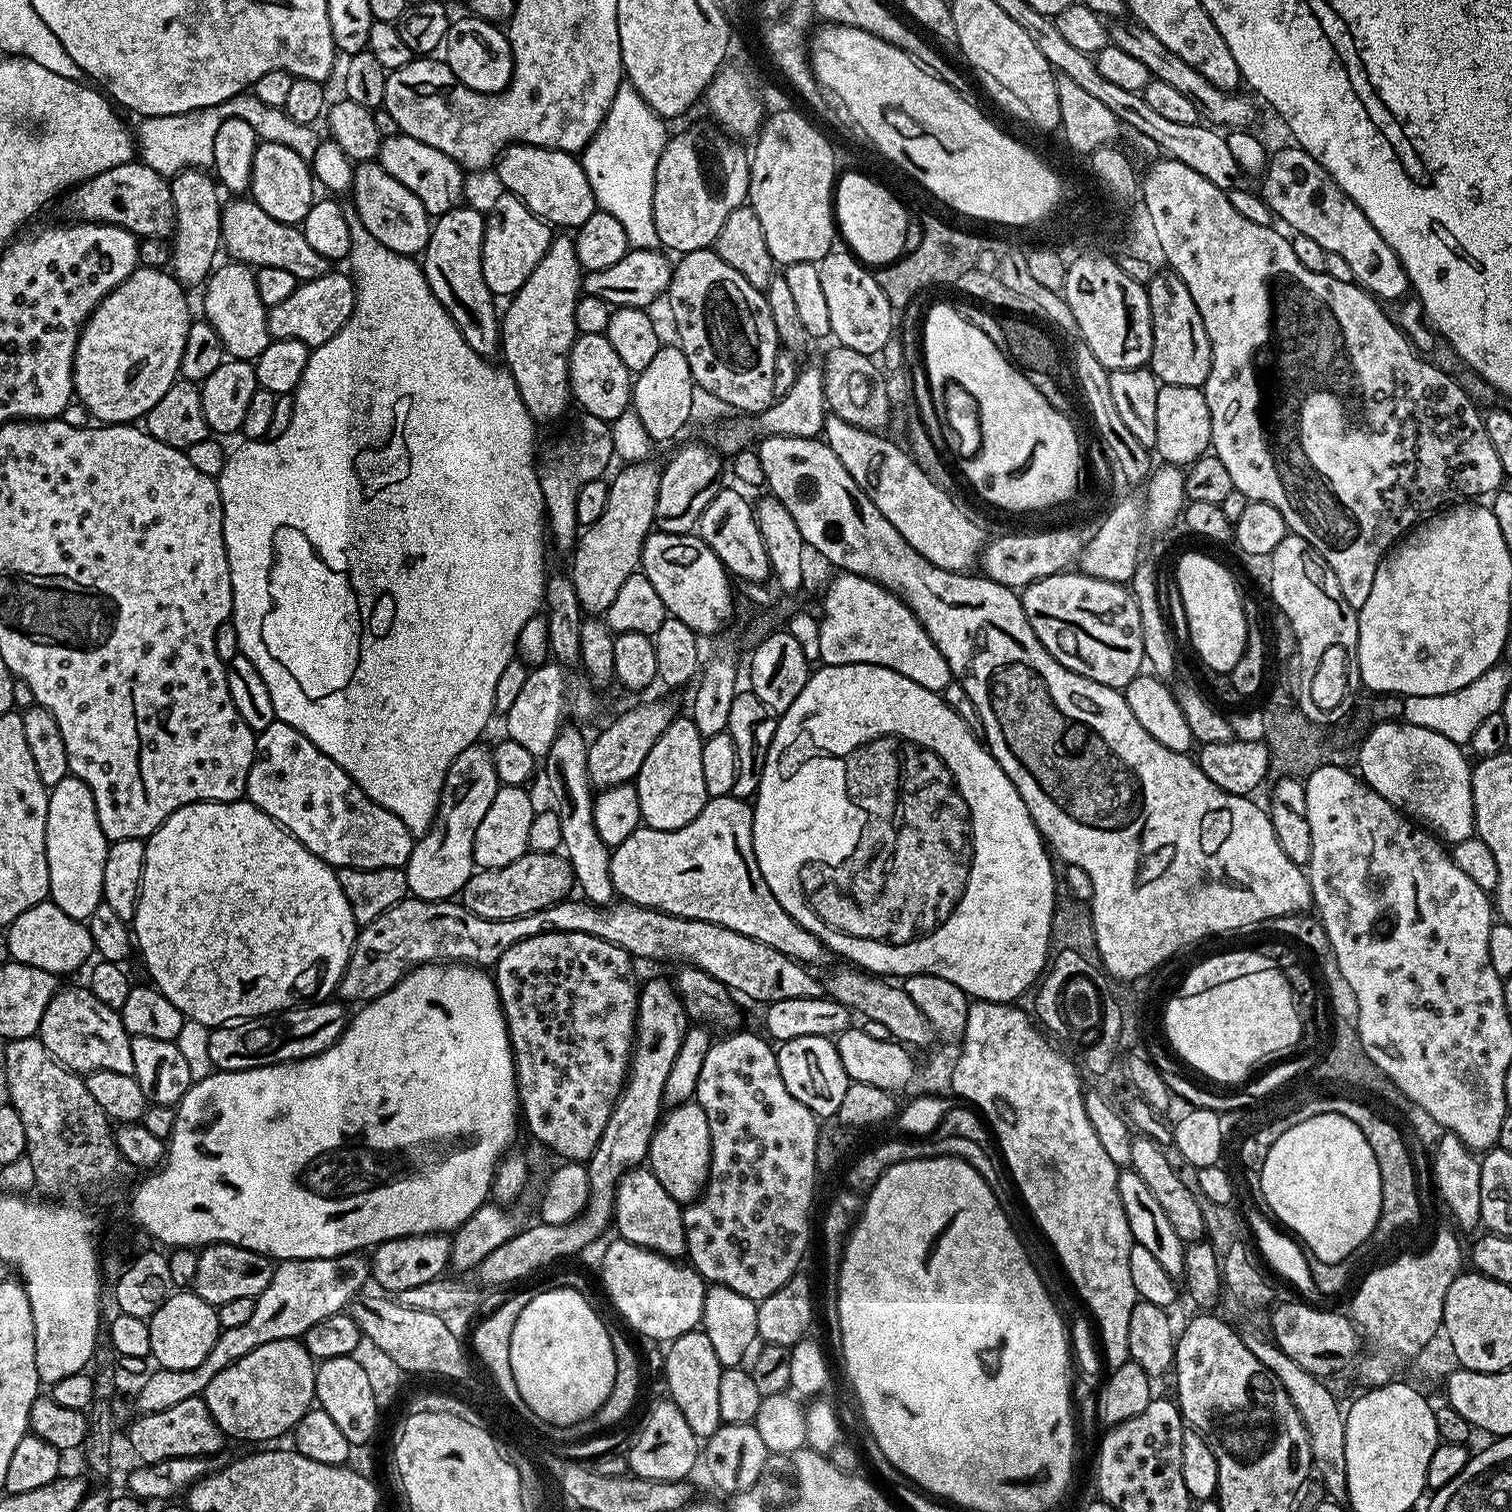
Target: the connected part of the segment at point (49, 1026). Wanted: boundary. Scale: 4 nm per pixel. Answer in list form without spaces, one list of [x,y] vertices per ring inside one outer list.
[[[87,986],[61,987],[57,990],[54,998],[50,998],[50,1006],[46,1006],[46,1014],[42,1014],[38,1038],[57,1062],[74,1073],[87,1074],[98,1070],[115,1070],[118,1074],[132,1074],[134,1070],[134,1054],[130,1054],[132,1037],[122,1026],[119,1011],[98,1002],[98,998],[94,998],[94,994]]]

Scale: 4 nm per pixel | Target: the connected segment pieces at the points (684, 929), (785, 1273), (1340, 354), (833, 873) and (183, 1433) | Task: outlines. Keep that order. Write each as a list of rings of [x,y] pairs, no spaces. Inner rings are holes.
[[[405,898],[399,900],[390,910],[386,910],[378,918],[374,918],[374,922],[363,925],[357,931],[356,945],[352,948],[352,956],[348,959],[346,970],[340,979],[340,986],[338,989],[338,996],[341,1001],[349,1002],[348,1000],[360,1000],[359,1002],[367,1002],[370,1000],[377,1000],[382,994],[389,992],[393,986],[398,983],[401,978],[408,975],[409,971],[413,968],[419,968],[422,964],[434,964],[437,962],[459,962],[469,966],[494,966],[502,958],[502,954],[506,954],[506,950],[510,950],[510,946],[514,946],[518,942],[522,942],[526,938],[534,938],[538,934],[554,934],[555,932],[581,932],[582,934],[590,934],[602,938],[606,942],[610,942],[614,946],[624,948],[628,952],[629,957],[637,958],[641,956],[644,960],[684,960],[680,962],[687,962],[691,967],[701,968],[706,974],[710,974],[718,982],[722,982],[725,988],[731,990],[733,993],[741,992],[744,996],[749,996],[752,1000],[764,1000],[763,1002],[771,1002],[773,1000],[785,1000],[786,998],[818,998],[824,996],[826,992],[825,985],[822,980],[816,976],[811,976],[809,969],[803,964],[799,964],[796,960],[791,960],[786,954],[782,954],[778,950],[774,950],[770,946],[766,946],[762,942],[758,942],[754,938],[746,938],[746,934],[738,934],[734,930],[730,930],[721,924],[714,922],[706,922],[705,920],[687,920],[681,916],[672,916],[668,912],[659,912],[656,908],[643,908],[637,904],[629,904],[627,902],[616,902],[611,906],[597,906],[591,904],[589,900],[583,898],[569,898],[560,901],[559,904],[551,904],[548,908],[538,910],[534,914],[526,914],[518,918],[506,918],[505,920],[487,920],[486,918],[478,918],[470,909],[464,907],[463,903],[457,902],[455,899],[451,900],[417,900],[415,898]]]
[[[736,1032],[733,1036],[726,1037],[725,1040],[717,1039],[706,1054],[706,1062],[702,1062],[702,1074],[698,1074],[698,1086],[694,1100],[695,1103],[702,1106],[702,1110],[706,1110],[706,1122],[710,1122],[712,1157],[710,1158],[708,1182],[704,1185],[704,1191],[696,1197],[693,1203],[683,1209],[686,1246],[688,1247],[686,1256],[691,1267],[695,1268],[705,1281],[726,1286],[757,1302],[774,1294],[787,1280],[797,1275],[799,1268],[796,1267],[799,1266],[800,1259],[803,1258],[804,1251],[808,1248],[808,1235],[812,1232],[812,1195],[816,1192],[816,1176],[818,1177],[816,1143],[821,1130],[818,1117],[809,1108],[802,1106],[802,1102],[798,1102],[798,1098],[794,1098],[794,1094],[790,1094],[790,1090],[786,1090],[786,1082],[782,1082],[782,1074],[778,1070],[773,1045],[763,1035],[760,1036],[755,1036],[752,1032]]]
[[[1171,158],[1156,161],[1143,173],[1142,201],[1149,208],[1151,221],[1158,230],[1167,267],[1177,272],[1182,282],[1186,282],[1186,290],[1190,290],[1190,298],[1194,298],[1198,314],[1202,314],[1202,322],[1212,347],[1210,374],[1202,389],[1206,406],[1210,406],[1211,451],[1222,462],[1222,466],[1226,466],[1235,491],[1241,492],[1250,502],[1257,500],[1274,506],[1287,522],[1289,533],[1306,538],[1306,542],[1310,542],[1310,546],[1322,554],[1330,570],[1334,570],[1334,578],[1338,578],[1342,598],[1346,598],[1352,608],[1359,610],[1366,606],[1366,597],[1374,586],[1374,574],[1378,574],[1380,559],[1417,521],[1443,509],[1449,502],[1461,498],[1487,497],[1503,485],[1500,483],[1505,483],[1502,462],[1498,462],[1498,450],[1494,450],[1494,442],[1490,442],[1490,434],[1486,434],[1481,409],[1450,377],[1442,374],[1442,370],[1438,370],[1425,357],[1424,361],[1412,349],[1411,342],[1380,309],[1382,304],[1377,297],[1365,292],[1355,282],[1338,282],[1338,278],[1329,276],[1327,272],[1306,270],[1306,266],[1298,262],[1294,246],[1287,235],[1284,237],[1282,233],[1275,232],[1275,227],[1258,226],[1258,222],[1242,218],[1242,214],[1234,210],[1228,192],[1202,178],[1202,174],[1190,170],[1190,166],[1182,166],[1182,162]]]
[[[829,664],[809,675],[806,686],[802,686],[802,694],[794,698],[792,705],[776,721],[772,751],[764,763],[754,797],[752,841],[756,866],[764,873],[766,886],[770,886],[782,910],[819,938],[829,953],[845,956],[852,963],[849,965],[865,973],[880,978],[937,976],[954,982],[954,986],[961,988],[969,998],[1007,1004],[1019,1001],[1019,996],[1041,979],[1049,963],[1052,921],[1058,912],[1058,872],[1052,869],[1053,857],[1034,826],[1034,818],[1030,818],[1030,810],[1026,810],[1026,802],[1022,802],[1022,794],[1018,794],[1014,782],[1006,778],[1006,770],[998,766],[981,737],[974,735],[966,722],[950,710],[941,693],[926,690],[926,686],[918,686],[918,682],[910,682],[910,678],[886,666]],[[782,866],[787,867],[780,874],[771,872]]]
[[[200,1396],[186,1398],[166,1410],[145,1412],[128,1428],[128,1444],[137,1456],[137,1461],[157,1464],[163,1460],[187,1456],[215,1457],[216,1451],[226,1443],[224,1431],[214,1422],[206,1402]]]

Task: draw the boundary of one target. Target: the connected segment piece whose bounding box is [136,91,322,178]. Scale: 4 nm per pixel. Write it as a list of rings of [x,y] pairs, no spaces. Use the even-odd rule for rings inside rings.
[[[251,91],[242,92],[227,99],[218,106],[196,108],[186,114],[145,117],[137,132],[136,142],[141,161],[161,175],[170,178],[185,168],[206,168],[211,165],[214,152],[214,138],[219,126],[226,118],[242,118],[253,127],[259,141],[278,142],[289,146],[299,157],[311,161],[322,142],[317,127],[311,124],[294,122],[283,108],[266,106]]]

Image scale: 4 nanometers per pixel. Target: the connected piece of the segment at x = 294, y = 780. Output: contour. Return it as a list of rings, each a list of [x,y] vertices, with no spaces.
[[[278,719],[270,726],[266,726],[266,730],[262,730],[257,735],[256,757],[250,766],[246,796],[247,799],[258,805],[270,818],[274,818],[278,821],[286,831],[297,836],[315,856],[322,858],[326,863],[331,864],[332,867],[337,870],[341,868],[404,868],[405,865],[408,864],[408,859],[412,853],[414,837],[410,830],[406,830],[404,823],[401,822],[393,812],[373,802],[372,799],[352,781],[350,774],[346,774],[346,770],[342,770],[342,766],[338,766],[338,762],[334,762],[326,754],[322,754],[322,750],[318,750],[318,746],[314,746],[314,742],[310,742],[310,738],[306,738],[298,730],[294,730],[294,726],[284,724]]]

